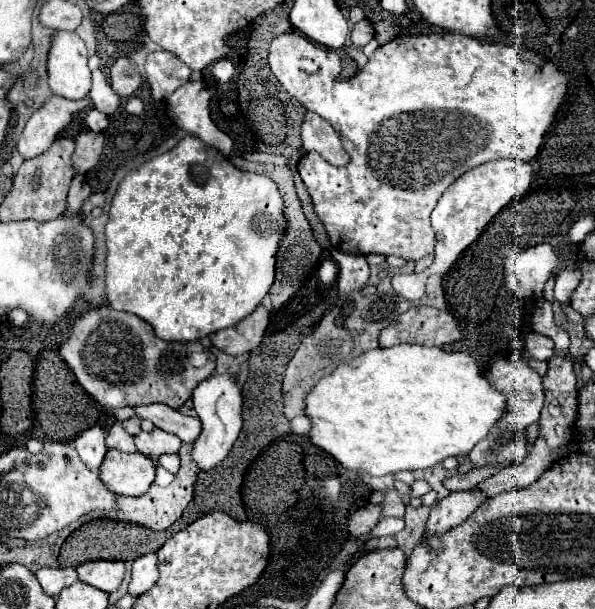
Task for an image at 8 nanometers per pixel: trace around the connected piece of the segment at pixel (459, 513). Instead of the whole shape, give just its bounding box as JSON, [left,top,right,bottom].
[426,488,488,534]

